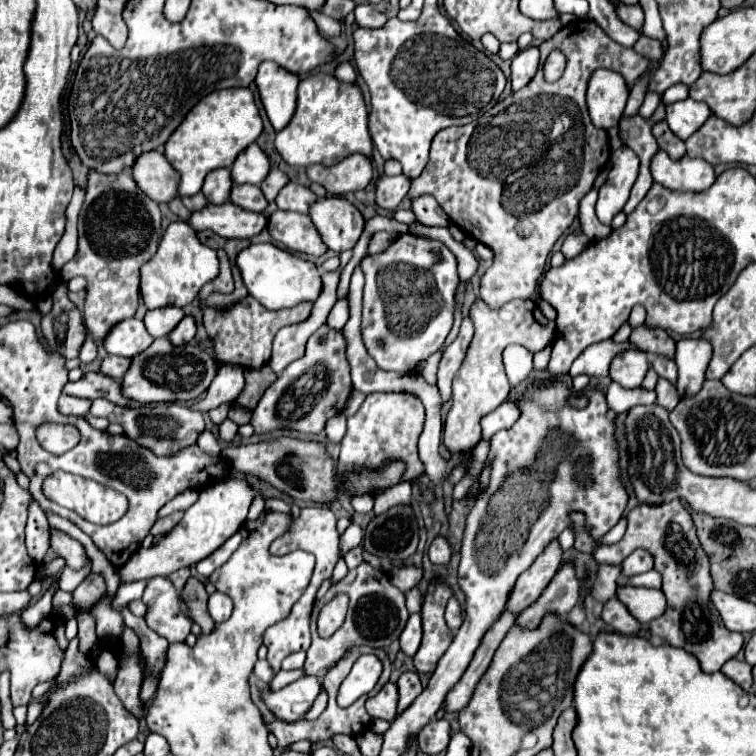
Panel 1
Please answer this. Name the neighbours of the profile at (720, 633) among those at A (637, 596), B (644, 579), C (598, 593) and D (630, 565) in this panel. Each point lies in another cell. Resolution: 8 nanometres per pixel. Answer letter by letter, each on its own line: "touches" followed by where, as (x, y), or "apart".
A: touches (664, 611)
B: touches (661, 577)
C: touches (609, 563)
D: touches (643, 549)

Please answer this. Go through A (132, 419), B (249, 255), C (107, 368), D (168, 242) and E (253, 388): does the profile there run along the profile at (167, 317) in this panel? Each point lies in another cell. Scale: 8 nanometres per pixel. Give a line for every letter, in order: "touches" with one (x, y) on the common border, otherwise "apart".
A: apart
B: apart
C: apart
D: touches (166, 305)
E: apart

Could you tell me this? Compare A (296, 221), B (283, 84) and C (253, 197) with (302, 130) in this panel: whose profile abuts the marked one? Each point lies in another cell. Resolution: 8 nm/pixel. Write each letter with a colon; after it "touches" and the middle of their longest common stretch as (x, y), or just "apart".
A: apart
B: touches (295, 108)
C: apart

